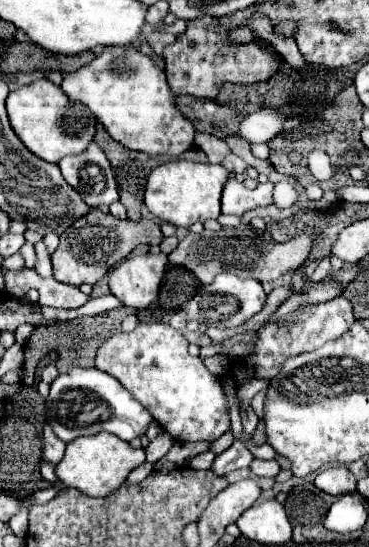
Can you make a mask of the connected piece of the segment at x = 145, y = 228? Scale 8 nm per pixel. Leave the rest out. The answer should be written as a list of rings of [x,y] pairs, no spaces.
[[[99,209],[89,211],[83,219],[77,219],[61,237],[59,247],[51,257],[55,279],[67,285],[79,287],[81,283],[99,283],[111,267],[129,257],[137,245],[159,245],[163,241],[161,229],[155,221],[141,219],[117,219],[111,213],[101,213]]]

